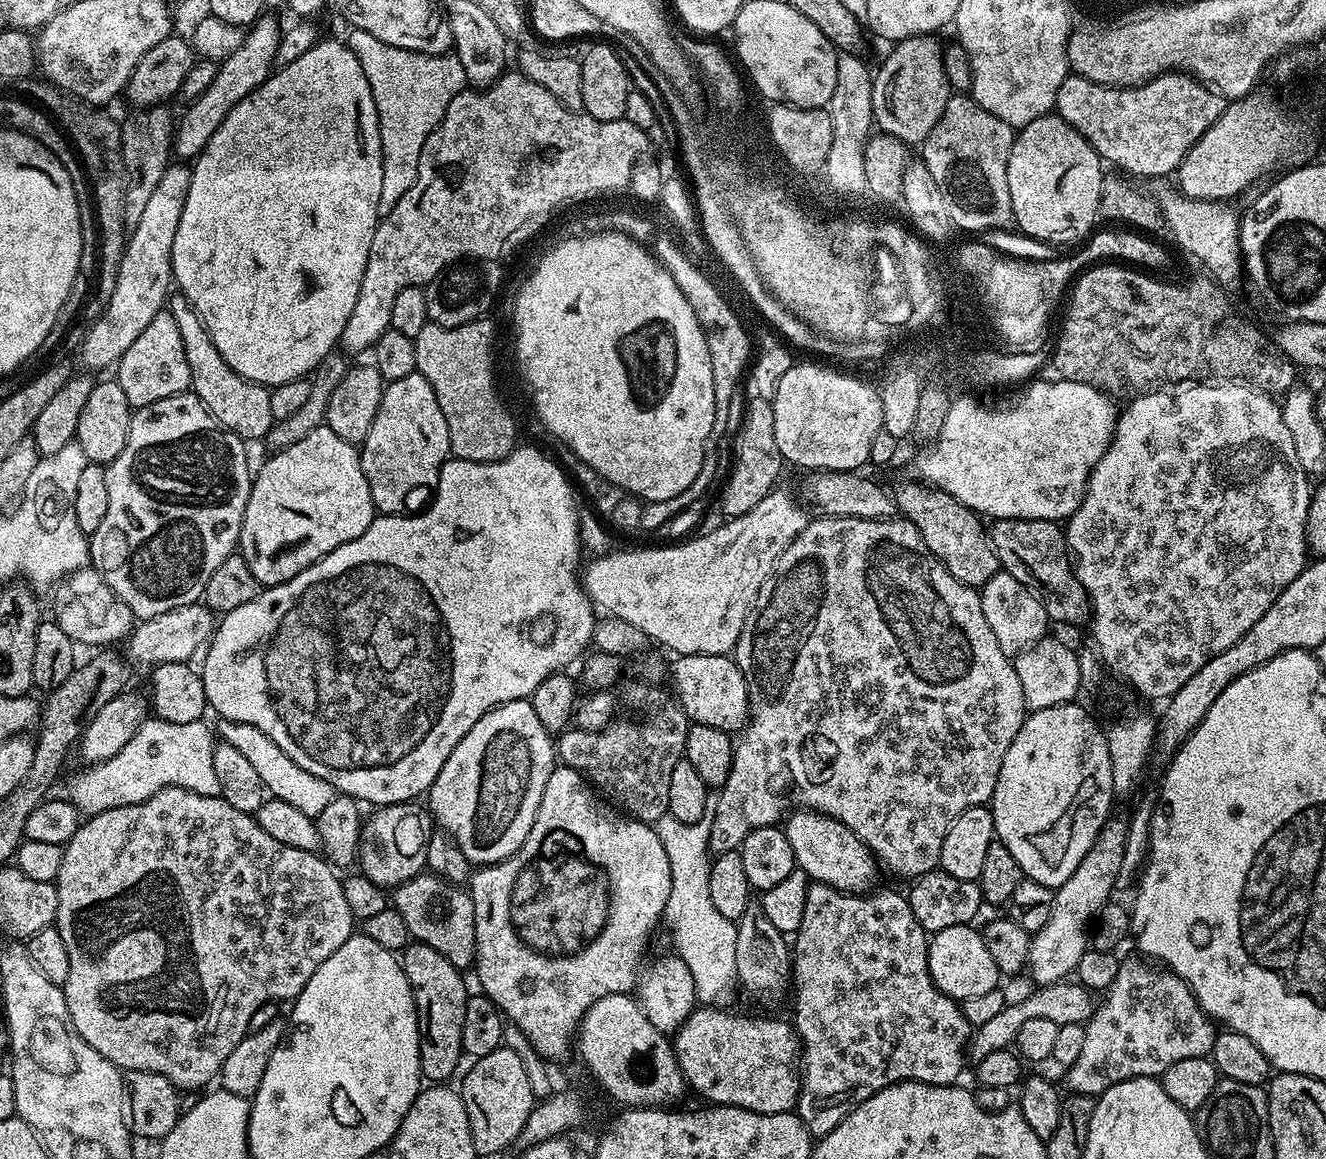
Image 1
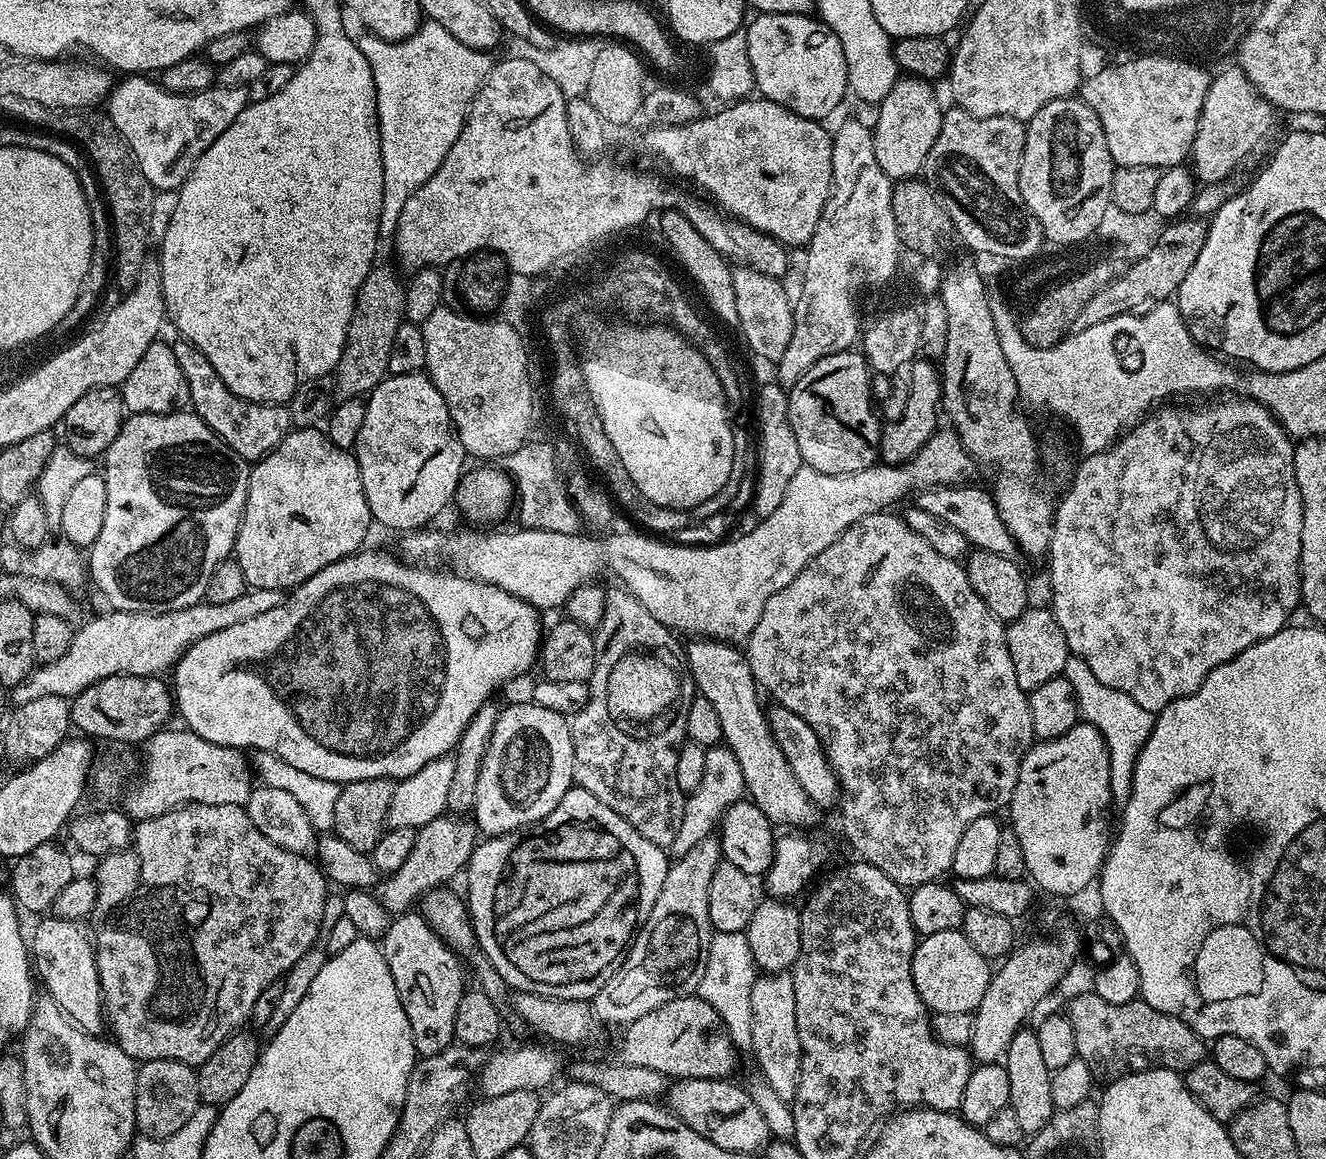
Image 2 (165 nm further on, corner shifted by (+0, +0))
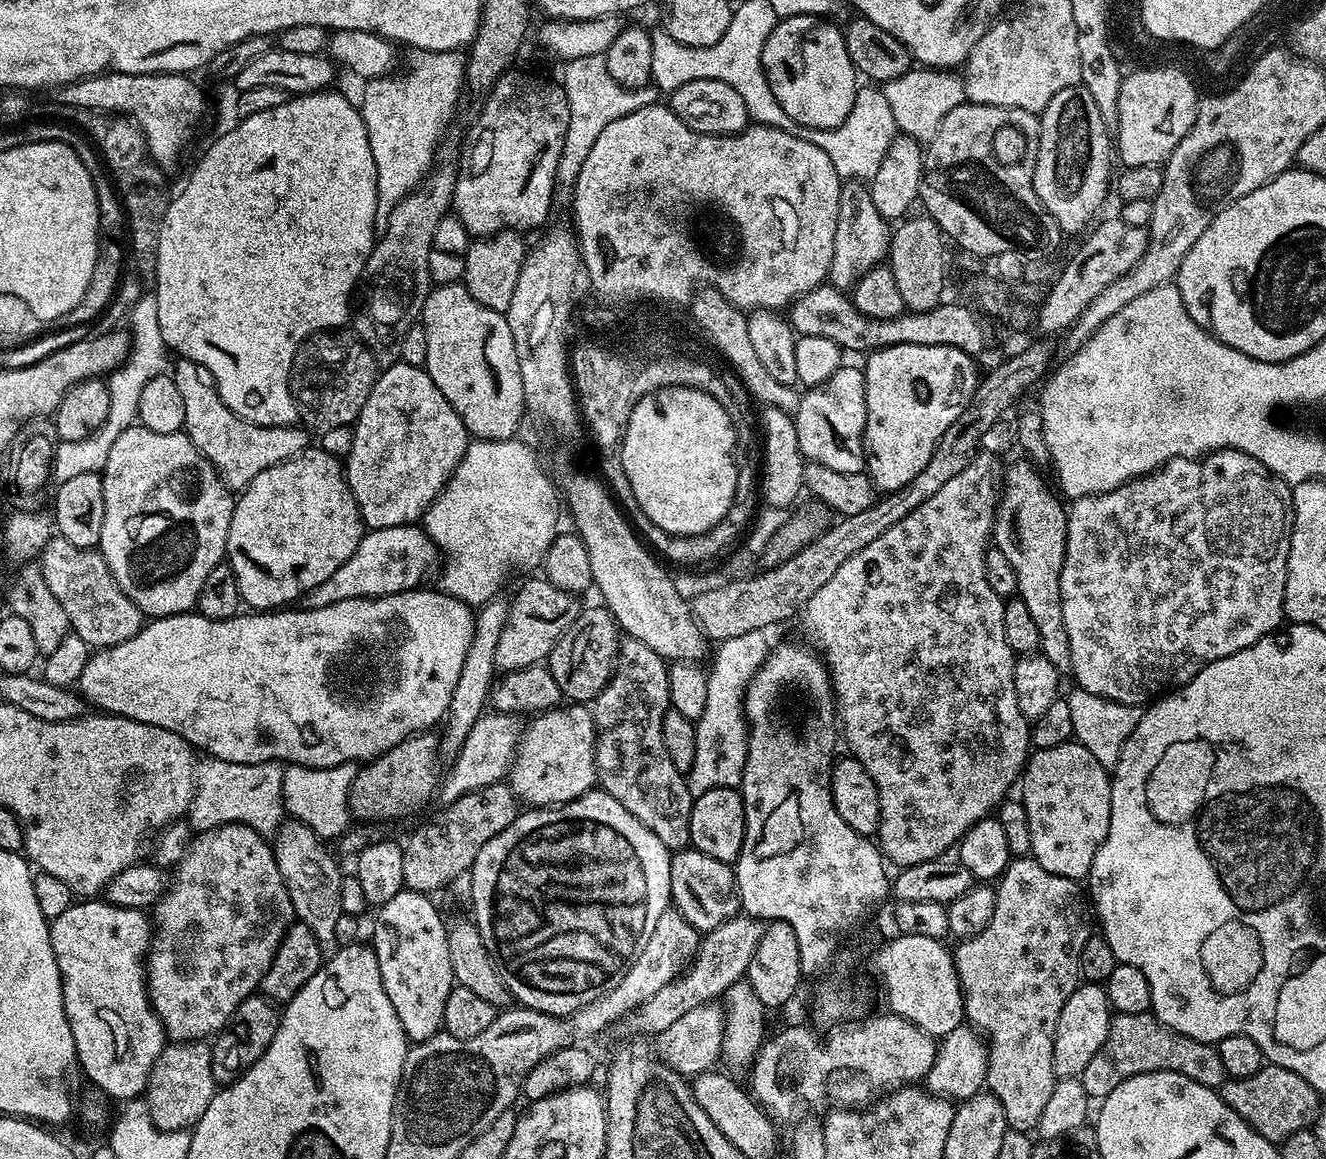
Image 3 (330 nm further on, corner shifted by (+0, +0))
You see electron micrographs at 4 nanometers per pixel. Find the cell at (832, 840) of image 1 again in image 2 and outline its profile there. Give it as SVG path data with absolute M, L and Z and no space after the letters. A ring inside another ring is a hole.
M696 638L686 648L686 663L695 691L706 698L706 702L714 702L714 711L722 721L723 743L738 758L738 766L742 766L742 778L747 799L766 814L773 825L788 824L792 830L808 830L822 816L821 809L802 790L802 782L794 778L794 770L790 762L786 762L786 754L778 746L768 725L765 709L760 709L760 700L756 697L758 685L748 665L747 655L740 652L735 643L722 640Z

